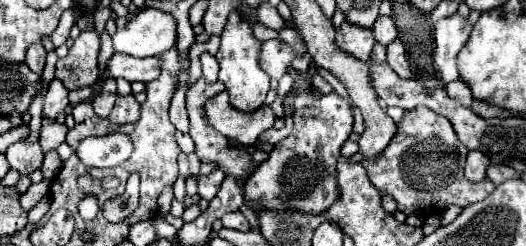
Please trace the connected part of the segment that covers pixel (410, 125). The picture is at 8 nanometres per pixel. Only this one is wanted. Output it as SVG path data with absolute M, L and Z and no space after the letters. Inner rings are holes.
M427 107L407 111L397 123L397 133L373 163L363 163L371 183L383 193L397 201L397 209L405 215L427 217L447 209L449 205L467 207L483 201L495 185L491 181L471 183L463 177L467 147L455 135L451 123Z

